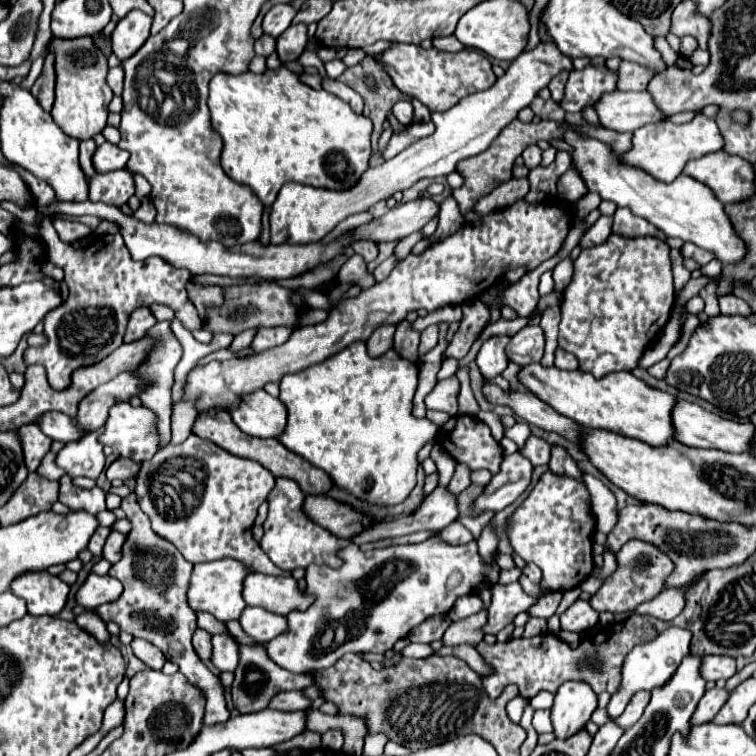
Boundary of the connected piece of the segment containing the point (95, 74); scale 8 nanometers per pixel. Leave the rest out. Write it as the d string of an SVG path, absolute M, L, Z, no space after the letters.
M89 37L77 39L53 39L51 51L55 53L55 71L57 71L57 87L55 87L55 105L53 119L61 125L63 133L75 137L79 141L91 139L101 133L107 125L109 103L113 99L113 91L109 89L107 77L107 57L93 45Z

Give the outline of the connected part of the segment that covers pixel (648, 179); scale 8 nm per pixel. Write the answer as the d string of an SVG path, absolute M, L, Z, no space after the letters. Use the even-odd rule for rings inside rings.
M575 129L563 131L563 141L571 145L571 163L583 177L589 191L597 191L603 199L613 201L619 207L629 207L635 215L661 229L667 237L679 237L695 243L697 247L713 251L723 263L737 263L743 259L743 253L747 253L743 241L735 237L735 231L731 229L731 223L723 211L723 203L715 197L715 193L711 193L711 189L707 189L707 185L687 175L679 175L673 183L657 181L643 169L639 171L639 167L623 163L621 157L613 153L611 145L583 137Z

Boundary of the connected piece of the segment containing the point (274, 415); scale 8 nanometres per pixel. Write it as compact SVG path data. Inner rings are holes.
M257 389L243 397L239 405L231 411L235 425L253 437L277 437L287 423L287 409L265 389Z

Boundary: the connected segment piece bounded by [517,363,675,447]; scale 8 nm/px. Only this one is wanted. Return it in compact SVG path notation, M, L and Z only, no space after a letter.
M531 363L521 367L517 379L535 397L551 405L557 413L571 417L573 421L579 421L579 425L583 427L609 429L657 447L665 445L673 437L671 409L675 405L675 397L665 391L649 387L633 373L619 371L619 373L609 373L603 379L593 379L591 373L583 373L581 369L563 371L557 369L555 365L543 367L541 363Z

